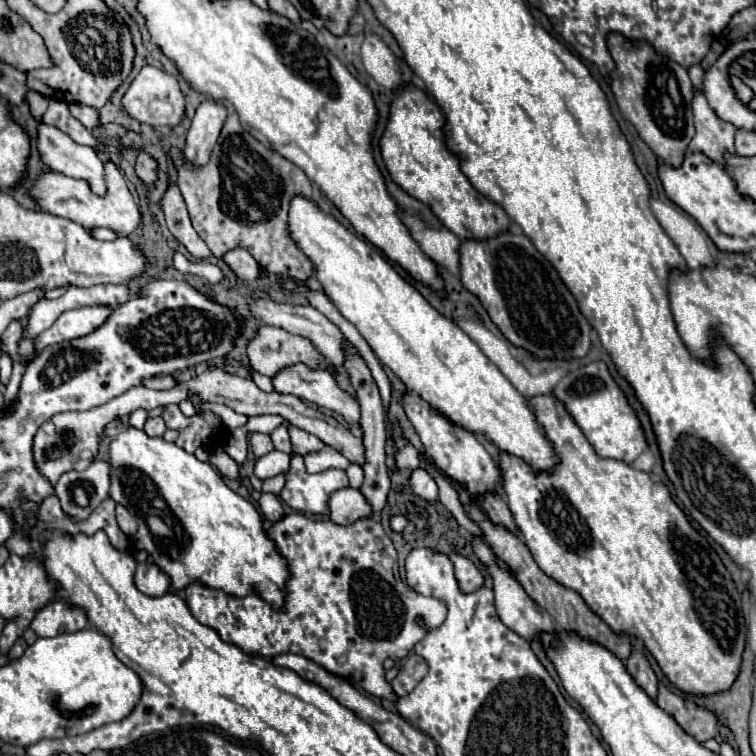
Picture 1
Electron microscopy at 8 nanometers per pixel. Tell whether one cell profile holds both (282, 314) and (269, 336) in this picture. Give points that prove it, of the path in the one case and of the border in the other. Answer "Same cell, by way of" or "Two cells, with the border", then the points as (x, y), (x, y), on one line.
Two cells, with the border (265, 325), (285, 329), (289, 333), (310, 339), (313, 345), (327, 358), (332, 368)

